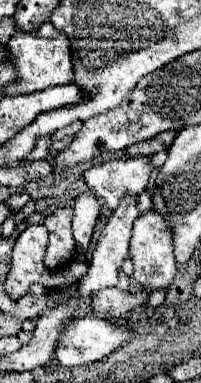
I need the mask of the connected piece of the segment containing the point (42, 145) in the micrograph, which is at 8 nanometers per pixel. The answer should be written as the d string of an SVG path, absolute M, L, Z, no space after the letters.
M39 137L39 141L35 143L35 149L23 159L23 161L41 161L47 157L49 147L51 147L51 139L53 137Z

